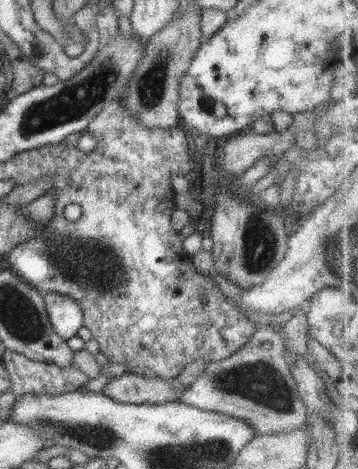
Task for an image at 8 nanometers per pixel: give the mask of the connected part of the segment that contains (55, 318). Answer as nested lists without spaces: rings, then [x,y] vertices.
[[[56,291],[46,294],[45,305],[52,326],[58,336],[68,340],[84,325],[85,311],[68,295]]]

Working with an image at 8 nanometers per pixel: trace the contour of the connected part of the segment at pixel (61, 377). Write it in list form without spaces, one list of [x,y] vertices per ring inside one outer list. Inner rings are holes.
[[[6,349],[3,361],[12,380],[15,395],[66,394],[76,391],[90,380],[76,364],[60,367],[54,363],[38,362],[26,355]]]

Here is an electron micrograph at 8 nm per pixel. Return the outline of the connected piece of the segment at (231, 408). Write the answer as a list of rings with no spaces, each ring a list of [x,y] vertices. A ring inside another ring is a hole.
[[[271,322],[258,328],[250,340],[228,358],[206,364],[204,372],[185,388],[178,401],[244,420],[257,435],[285,434],[301,428],[309,418],[286,362],[280,328]]]

